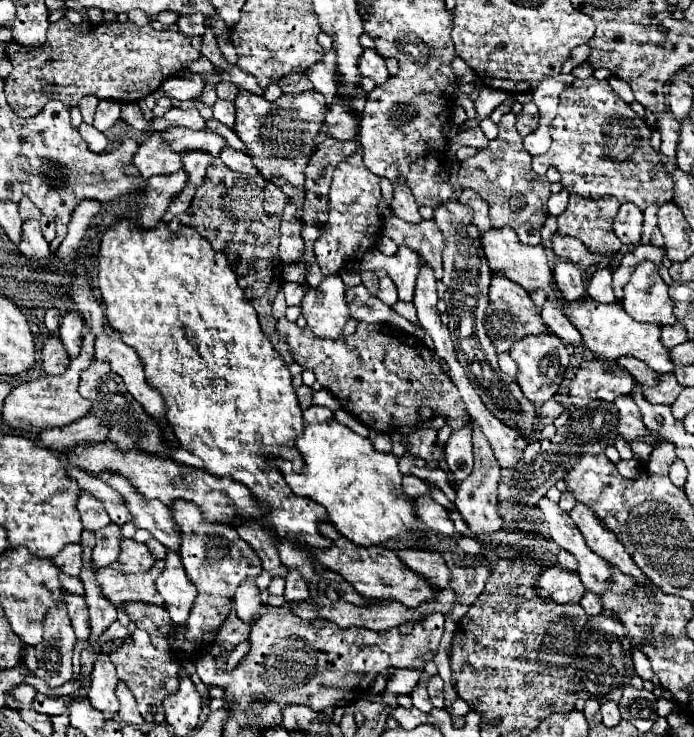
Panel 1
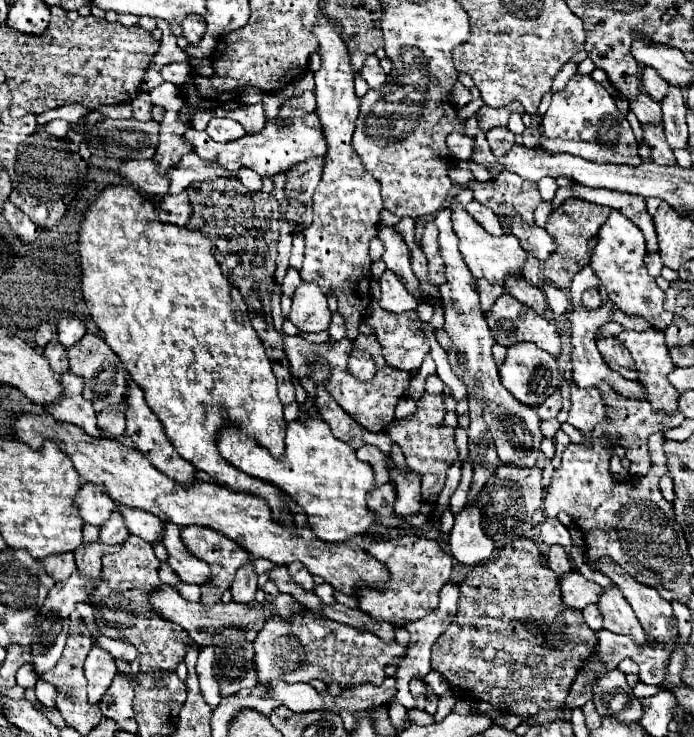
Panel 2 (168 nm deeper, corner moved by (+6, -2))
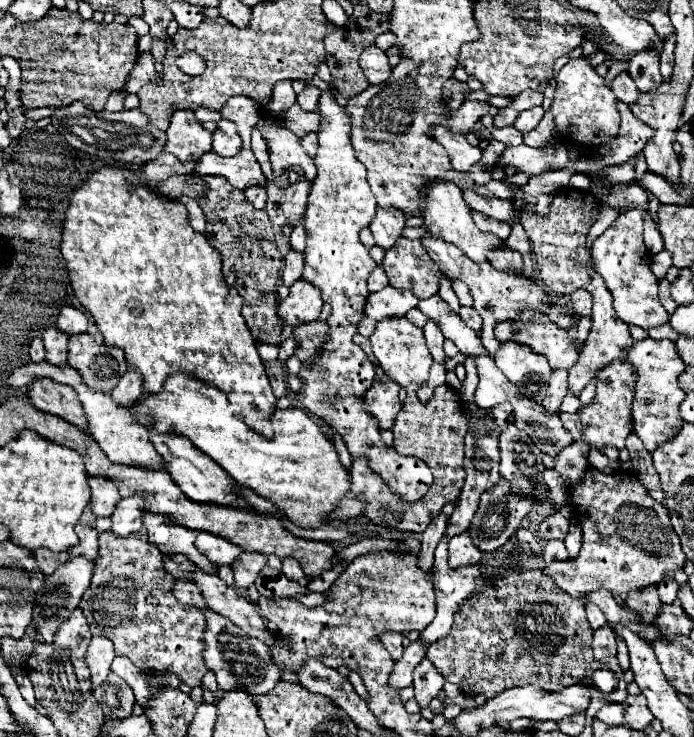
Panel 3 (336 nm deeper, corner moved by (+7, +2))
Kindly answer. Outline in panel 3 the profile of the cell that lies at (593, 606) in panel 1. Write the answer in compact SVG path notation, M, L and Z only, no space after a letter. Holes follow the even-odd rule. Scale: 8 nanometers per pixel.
M586 604L586 616L588 616L588 622L590 622L590 626L594 630L606 624L606 616L604 616L604 612L596 604Z

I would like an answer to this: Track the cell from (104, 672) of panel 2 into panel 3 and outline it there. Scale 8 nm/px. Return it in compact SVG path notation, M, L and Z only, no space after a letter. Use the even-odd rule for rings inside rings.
M94 636L88 652L86 652L86 664L92 674L92 688L98 688L106 676L110 674L110 664L114 660L114 644L104 636Z

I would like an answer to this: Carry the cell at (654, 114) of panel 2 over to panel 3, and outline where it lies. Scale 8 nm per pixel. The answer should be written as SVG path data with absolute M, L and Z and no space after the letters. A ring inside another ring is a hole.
M620 72L614 82L612 82L612 92L616 94L618 100L626 102L628 106L636 104L640 98L640 90L636 88L636 84L632 84L632 78L628 76L628 72Z

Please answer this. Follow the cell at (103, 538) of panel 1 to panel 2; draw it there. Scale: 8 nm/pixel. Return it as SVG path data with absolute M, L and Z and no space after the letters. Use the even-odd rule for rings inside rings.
M115 508L113 510L113 516L101 526L101 538L99 538L99 542L103 542L103 544L121 544L121 542L125 542L127 538L129 538L129 530L125 528L125 522L121 520L121 514L117 512L119 508Z

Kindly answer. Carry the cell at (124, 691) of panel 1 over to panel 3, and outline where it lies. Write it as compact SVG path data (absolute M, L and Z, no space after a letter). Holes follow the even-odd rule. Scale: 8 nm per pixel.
M114 672L108 674L106 682L100 684L100 688L94 690L94 698L100 702L100 706L104 710L104 716L108 720L112 716L128 718L132 714L134 704L136 704L132 688Z

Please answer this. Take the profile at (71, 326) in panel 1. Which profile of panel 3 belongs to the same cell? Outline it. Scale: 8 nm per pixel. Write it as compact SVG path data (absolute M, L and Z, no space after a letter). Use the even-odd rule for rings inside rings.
M64 306L58 314L58 328L62 332L66 332L68 336L82 334L88 330L88 318L84 316L82 310L72 308L72 306Z

